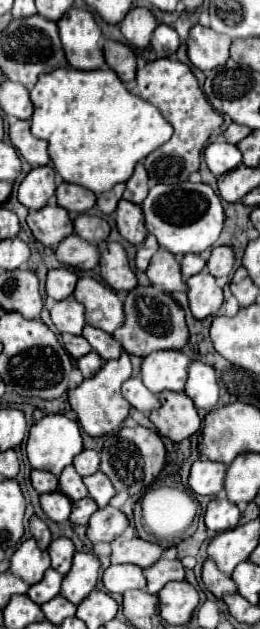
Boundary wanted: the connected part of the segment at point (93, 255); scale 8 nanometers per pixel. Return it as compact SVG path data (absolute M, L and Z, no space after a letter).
M76 233L66 237L58 249L56 249L56 259L74 269L94 269L100 261L100 251L98 247L82 241Z

